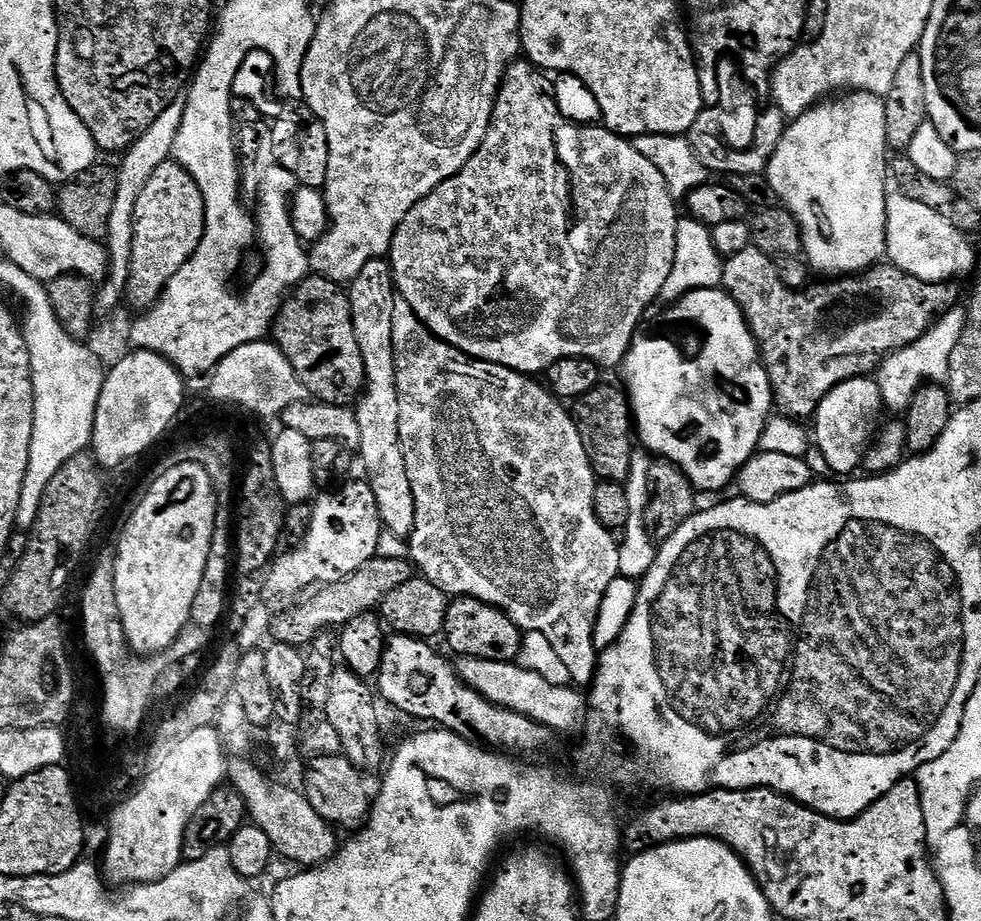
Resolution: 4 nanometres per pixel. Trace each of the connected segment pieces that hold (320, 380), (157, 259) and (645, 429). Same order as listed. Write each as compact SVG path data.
M309 275L287 293L274 325L274 343L319 403L352 406L365 391L362 353L354 334L349 293L333 280Z
M168 159L164 164L158 166L154 174L151 175L150 180L146 183L146 188L142 190L141 197L138 198L138 202L136 207L134 208L133 214L133 258L130 262L129 268L129 280L128 280L128 288L126 300L129 304L132 303L136 310L147 310L152 307L153 304L156 303L156 299L158 299L164 292L165 286L170 282L170 278L174 278L174 274L178 272L178 270L182 269L182 266L186 265L186 262L191 256L194 254L195 250L198 249L198 244L202 242L203 236L203 226L204 226L204 204L203 204L203 194L200 191L199 187L195 184L194 178L190 173L185 170L182 165L176 163L174 159Z
M700 288L696 292L688 292L671 305L672 308L664 316L660 329L653 336L637 334L632 338L632 345L624 355L622 371L624 371L623 383L626 385L628 399L630 401L630 412L634 417L634 428L638 433L645 449L653 457L668 460L676 464L684 471L686 478L692 483L693 488L704 492L716 492L724 488L728 483L735 481L740 475L740 468L746 461L757 455L762 438L763 428L767 426L769 417L774 412L774 397L772 395L772 384L768 380L768 372L764 369L764 362L760 359L760 349L756 339L752 336L748 324L744 321L742 310L734 302L734 298L720 288Z

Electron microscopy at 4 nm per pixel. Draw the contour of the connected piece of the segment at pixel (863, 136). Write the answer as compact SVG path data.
M849 92L825 99L795 117L783 129L766 169L766 184L777 191L781 205L792 213L801 229L816 228L820 220L811 216L817 208L828 232L808 232L802 236L802 252L811 271L825 272L828 278L843 278L863 274L881 263L887 253L886 206L889 189L884 189L884 179L889 179L890 147L886 134L885 101L872 92Z

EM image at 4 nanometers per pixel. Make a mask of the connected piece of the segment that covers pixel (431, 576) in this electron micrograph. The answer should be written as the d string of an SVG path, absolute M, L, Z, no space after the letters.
M432 338L395 340L393 344L404 344L404 348L400 348L400 369L396 371L396 376L398 402L401 403L400 448L405 458L416 503L416 527L410 535L410 543L412 542L410 559L415 571L423 579L438 586L438 590L442 590L450 598L469 596L502 609L518 625L521 633L546 634L550 646L554 646L558 658L562 658L566 670L570 670L572 684L591 685L598 667L598 651L595 646L596 619L599 618L599 610L607 587L620 576L620 545L617 537L609 529L604 528L594 514L594 490L598 477L588 461L582 428L572 421L571 414L563 408L565 405L543 383L540 385L536 381L539 379L531 375L515 372L513 368L498 366L494 362L475 360L462 350L450 346L445 340L441 340L439 344L432 344Z

